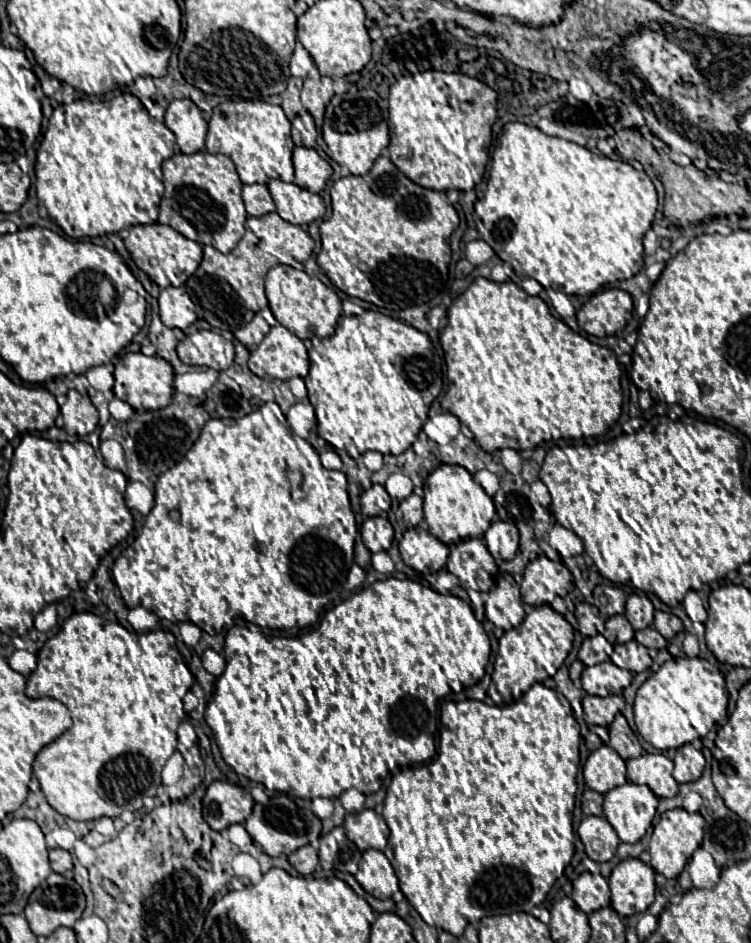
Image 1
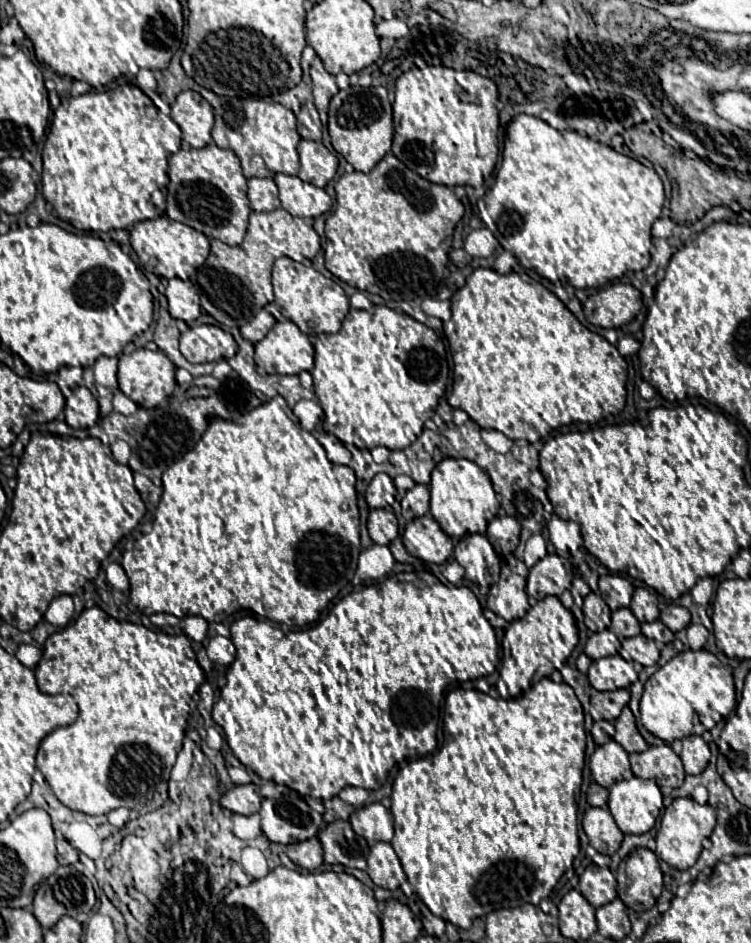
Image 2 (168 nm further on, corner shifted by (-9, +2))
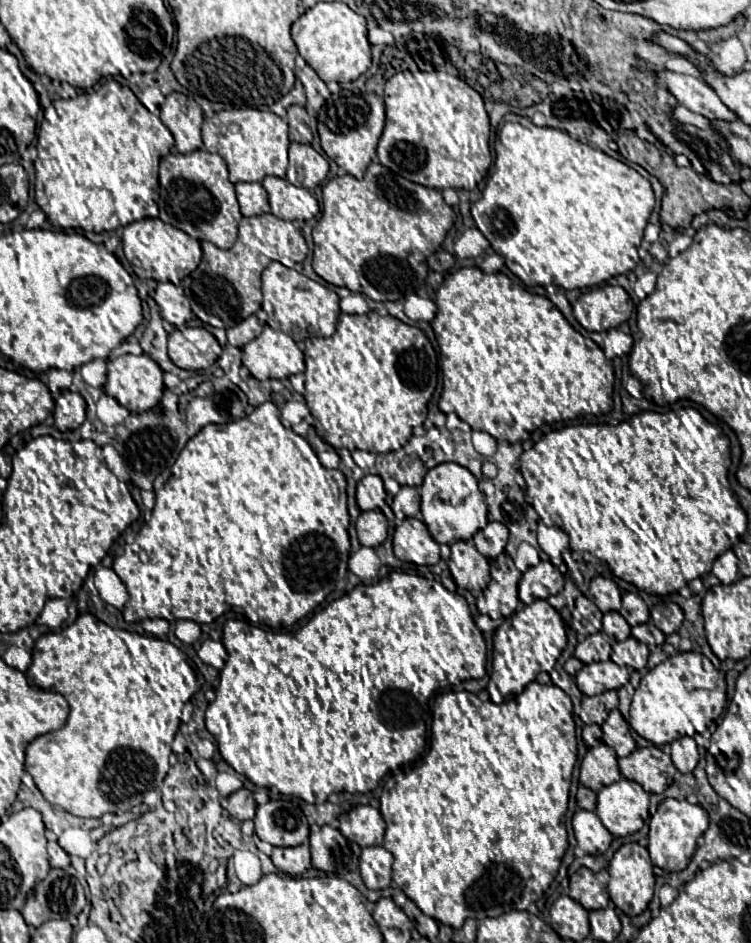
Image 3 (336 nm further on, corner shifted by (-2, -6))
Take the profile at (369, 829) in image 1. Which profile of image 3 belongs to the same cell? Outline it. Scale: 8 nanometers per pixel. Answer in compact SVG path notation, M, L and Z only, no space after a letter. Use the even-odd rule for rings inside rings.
M355 805L339 815L339 831L361 847L381 845L385 835L385 821L379 809L371 805Z

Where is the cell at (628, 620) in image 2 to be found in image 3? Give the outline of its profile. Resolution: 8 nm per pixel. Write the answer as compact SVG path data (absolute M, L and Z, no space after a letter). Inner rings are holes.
M609 611L605 617L603 617L603 631L611 637L611 639L617 639L617 641L623 641L631 635L631 627L629 623L617 613L617 611Z

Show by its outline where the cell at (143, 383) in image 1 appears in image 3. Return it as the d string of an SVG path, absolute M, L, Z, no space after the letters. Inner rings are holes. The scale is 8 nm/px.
M145 353L143 355L111 357L111 359L107 359L107 381L105 381L103 389L105 389L105 393L109 397L115 397L131 413L149 411L161 401L161 395L163 395L163 389L165 389L165 385L163 385L163 371Z

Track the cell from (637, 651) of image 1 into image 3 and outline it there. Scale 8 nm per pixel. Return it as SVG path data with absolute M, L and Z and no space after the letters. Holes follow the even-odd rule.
M629 637L612 645L611 660L619 666L642 670L647 665L649 653L646 644Z

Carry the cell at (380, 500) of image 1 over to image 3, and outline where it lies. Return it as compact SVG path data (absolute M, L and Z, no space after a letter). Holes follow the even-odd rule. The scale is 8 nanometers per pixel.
M365 475L357 483L357 505L361 511L381 508L386 504L386 497L383 481L377 475Z

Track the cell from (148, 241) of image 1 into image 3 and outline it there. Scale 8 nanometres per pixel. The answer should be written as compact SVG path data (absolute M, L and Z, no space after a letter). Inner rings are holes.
M145 217L141 221L129 223L123 231L121 243L123 243L123 251L125 251L127 261L131 263L133 273L145 279L155 279L157 282L169 281L179 285L191 271L195 271L195 267L201 261L199 241L173 225L163 223L159 217L157 219Z

